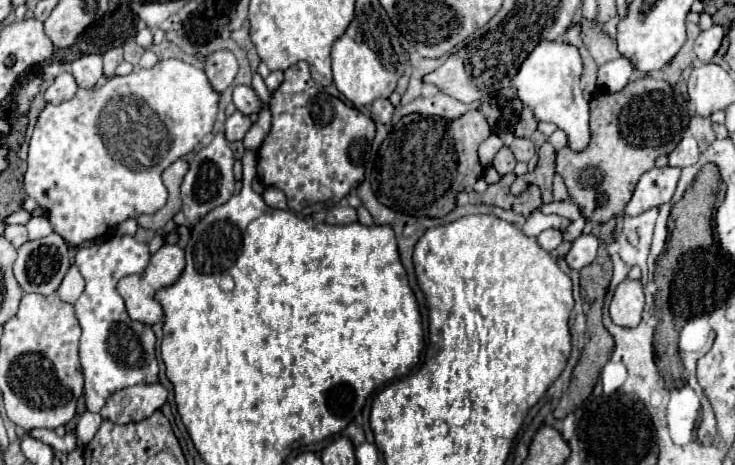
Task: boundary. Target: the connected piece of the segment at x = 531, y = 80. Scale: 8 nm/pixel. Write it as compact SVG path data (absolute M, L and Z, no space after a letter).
M560 39L554 41L540 41L536 49L526 57L526 61L520 65L516 77L512 79L512 85L518 91L518 99L530 107L538 121L550 121L556 123L560 129L568 133L568 147L574 151L580 151L590 141L588 131L588 101L582 95L582 89L578 87L582 75L582 57L578 47L564 43Z

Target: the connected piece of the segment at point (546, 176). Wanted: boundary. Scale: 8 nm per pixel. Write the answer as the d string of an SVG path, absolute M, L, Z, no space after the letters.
M546 141L540 151L538 151L538 165L532 173L526 173L528 185L536 185L542 191L542 201L550 203L552 201L552 179L554 179L554 157L556 151L554 147Z

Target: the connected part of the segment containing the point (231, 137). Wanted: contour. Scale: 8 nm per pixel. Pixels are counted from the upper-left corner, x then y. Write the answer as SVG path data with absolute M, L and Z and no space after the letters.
M236 111L234 115L230 115L226 119L226 139L228 141L240 141L246 135L246 131L250 129L250 125L252 125L250 117Z

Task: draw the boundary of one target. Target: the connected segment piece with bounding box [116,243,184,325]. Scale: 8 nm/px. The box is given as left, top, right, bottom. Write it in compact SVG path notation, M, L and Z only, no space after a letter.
M164 243L164 245L152 255L152 259L150 259L150 263L148 263L148 267L146 267L144 273L140 273L140 275L128 275L128 277L124 277L124 279L118 281L118 287L116 287L116 289L118 289L120 297L122 297L124 303L126 303L128 315L130 315L134 321L140 321L140 323L146 323L146 325L158 323L158 321L164 317L164 313L162 313L160 303L154 301L154 293L156 293L158 289L162 289L162 287L172 285L172 283L180 277L182 271L184 271L184 251L182 251L178 245L168 245L168 243Z

